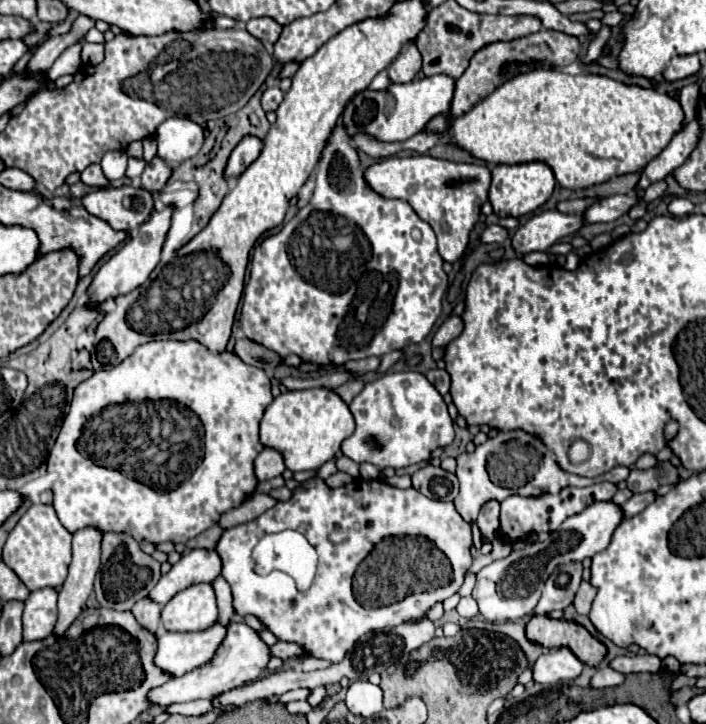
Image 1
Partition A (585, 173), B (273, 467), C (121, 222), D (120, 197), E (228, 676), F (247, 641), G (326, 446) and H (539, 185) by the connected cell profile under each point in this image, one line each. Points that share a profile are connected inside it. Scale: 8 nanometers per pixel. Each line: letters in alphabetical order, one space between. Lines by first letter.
A
B
C D
E F
G
H

